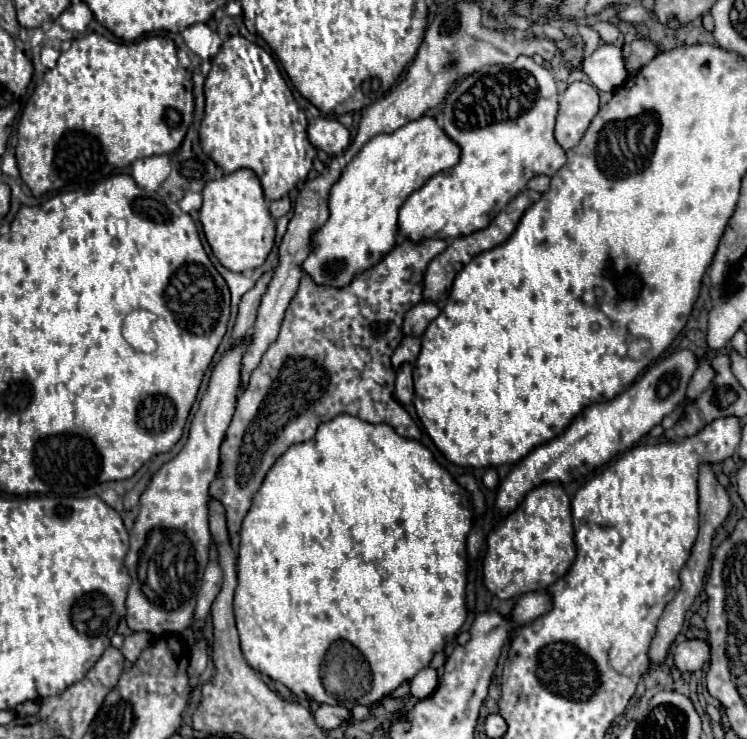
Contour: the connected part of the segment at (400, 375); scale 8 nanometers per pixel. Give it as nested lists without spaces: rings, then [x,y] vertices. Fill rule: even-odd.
[[[404,363],[396,373],[396,398],[404,404],[410,405],[414,397],[412,365]]]

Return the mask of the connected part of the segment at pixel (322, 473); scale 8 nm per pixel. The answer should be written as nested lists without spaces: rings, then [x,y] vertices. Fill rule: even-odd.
[[[340,415],[340,417],[334,417],[332,421],[320,425],[320,429],[316,431],[314,439],[310,441],[304,441],[304,443],[296,443],[296,445],[290,445],[288,451],[284,455],[278,457],[276,465],[272,465],[272,469],[268,471],[268,475],[264,477],[262,481],[262,487],[258,489],[258,493],[254,495],[252,499],[252,507],[250,511],[246,513],[244,521],[242,521],[242,531],[240,531],[240,549],[238,549],[238,591],[234,595],[234,615],[236,615],[236,627],[238,627],[238,633],[240,633],[240,645],[242,645],[242,653],[248,661],[248,665],[252,669],[256,669],[258,673],[266,673],[270,679],[274,681],[280,681],[282,685],[286,685],[294,695],[298,697],[308,697],[316,703],[328,703],[328,705],[342,705],[346,709],[352,709],[354,705],[370,705],[378,699],[382,699],[384,695],[392,693],[396,687],[400,687],[402,683],[410,681],[420,669],[428,667],[428,663],[432,661],[432,657],[444,649],[446,641],[450,641],[456,631],[460,631],[462,623],[466,621],[466,535],[472,527],[472,505],[470,505],[470,499],[468,499],[468,493],[464,487],[460,487],[454,477],[442,469],[436,459],[432,457],[432,453],[420,445],[418,441],[414,439],[404,439],[400,437],[390,425],[372,425],[368,421],[362,421],[358,417],[352,417],[352,415]]]

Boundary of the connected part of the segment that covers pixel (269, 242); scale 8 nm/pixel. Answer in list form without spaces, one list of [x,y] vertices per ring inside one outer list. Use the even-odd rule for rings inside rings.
[[[238,169],[222,179],[208,181],[202,199],[200,223],[216,259],[234,273],[260,267],[274,247],[276,227],[256,173],[250,169]]]

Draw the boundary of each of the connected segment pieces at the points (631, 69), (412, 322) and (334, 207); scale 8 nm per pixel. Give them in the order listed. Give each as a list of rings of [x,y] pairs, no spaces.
[[[636,39],[632,43],[626,43],[622,47],[622,53],[624,53],[624,63],[626,63],[628,75],[634,75],[638,69],[648,65],[656,55],[660,55],[658,47],[648,39]]]
[[[422,301],[422,303],[414,305],[404,317],[404,335],[420,337],[426,331],[426,327],[430,325],[430,321],[438,317],[438,313],[440,313],[440,309],[430,301]]]
[[[428,115],[406,123],[394,133],[376,135],[334,183],[328,201],[330,217],[312,235],[310,253],[302,265],[304,273],[320,287],[342,289],[378,265],[396,245],[398,211],[410,193],[420,189],[428,177],[456,165],[456,161],[460,161],[460,147]]]

